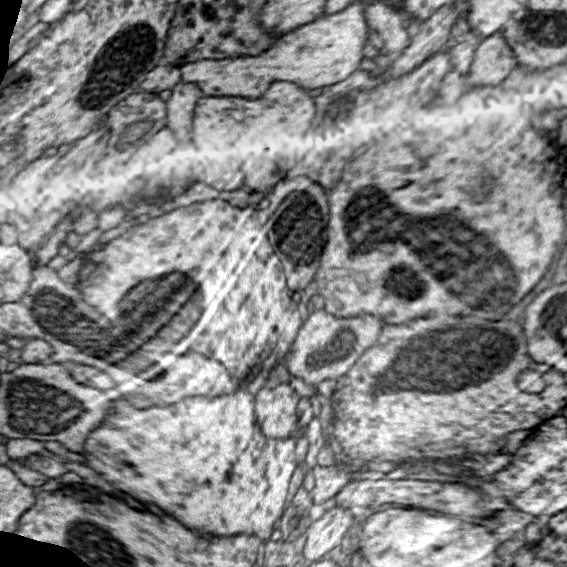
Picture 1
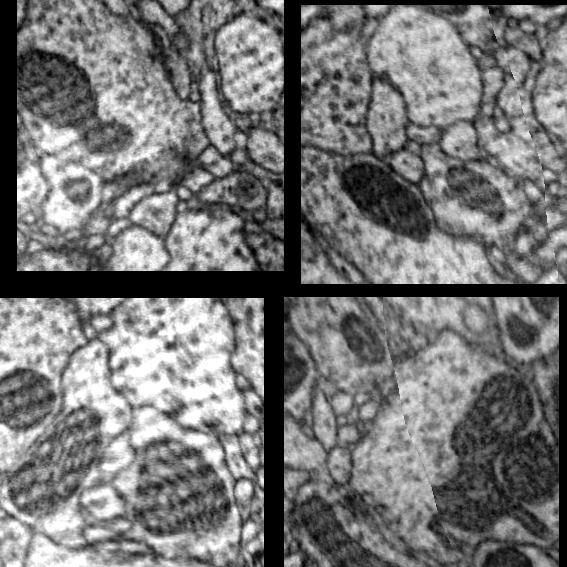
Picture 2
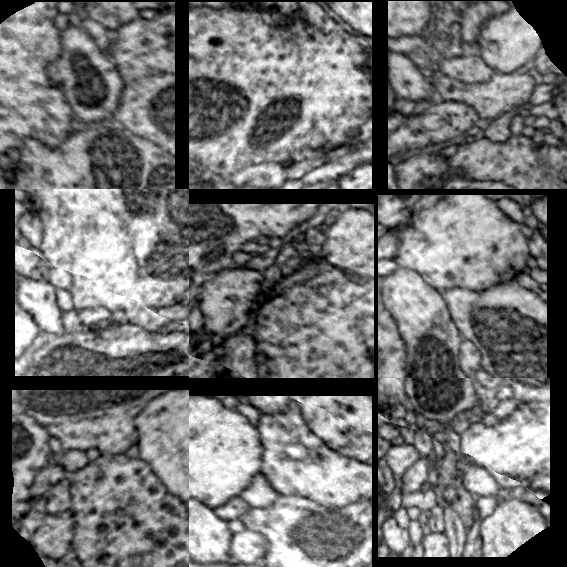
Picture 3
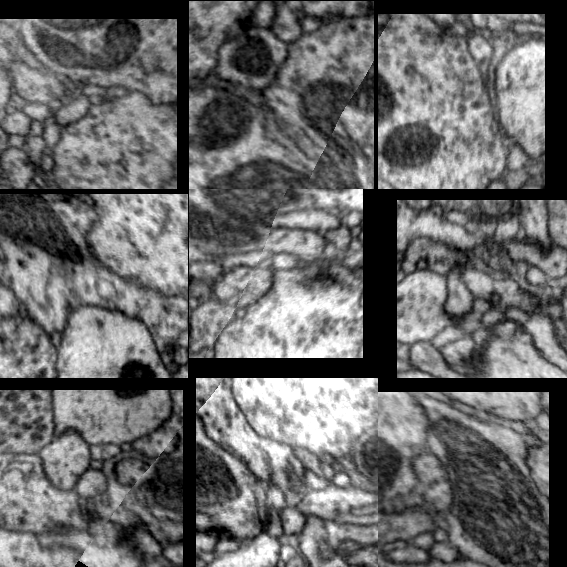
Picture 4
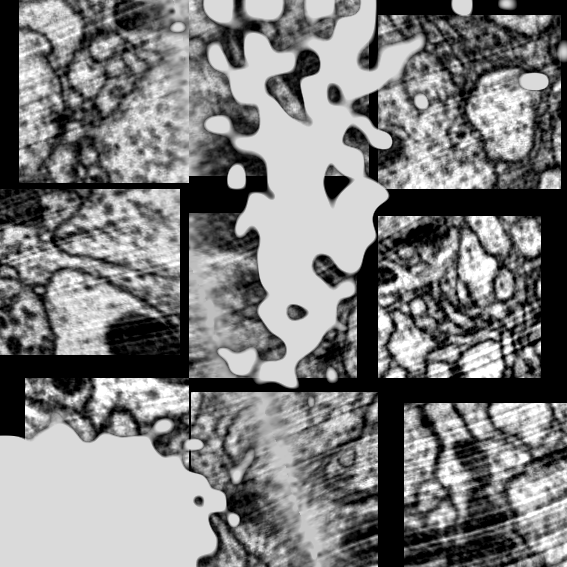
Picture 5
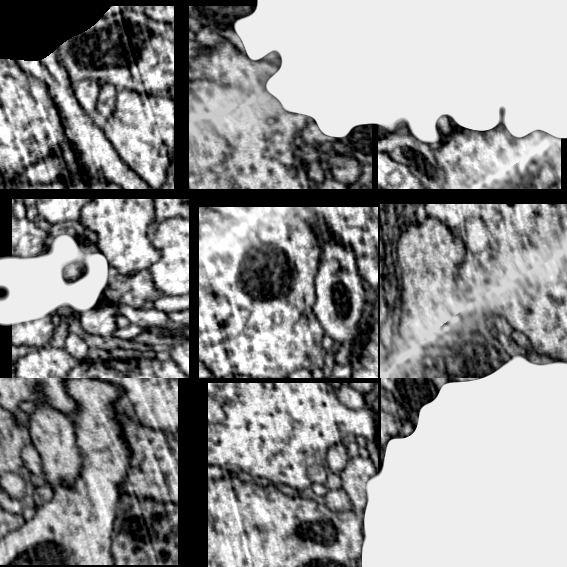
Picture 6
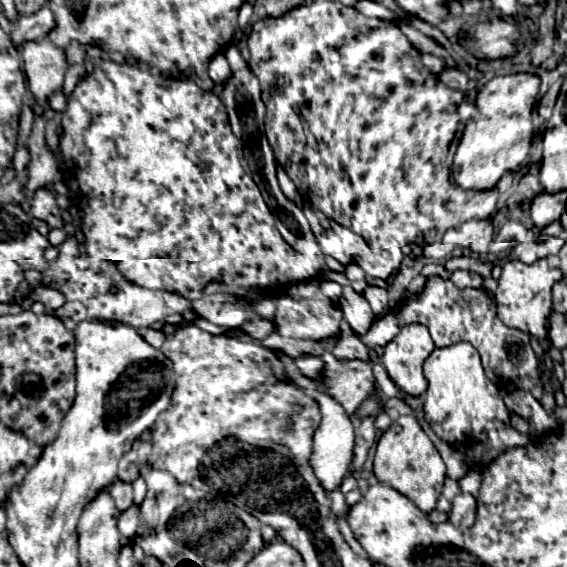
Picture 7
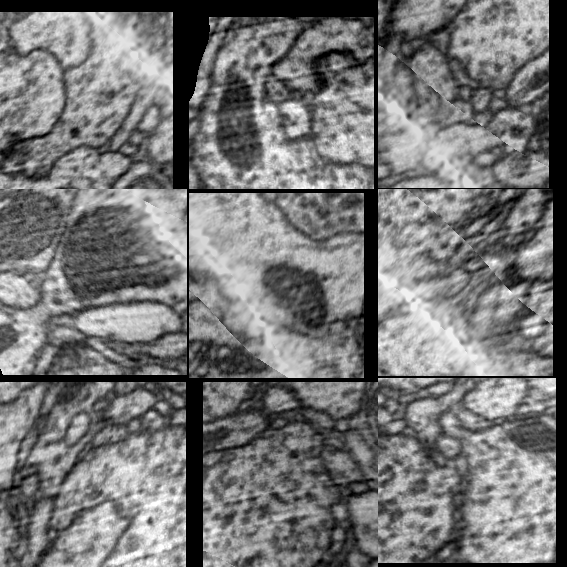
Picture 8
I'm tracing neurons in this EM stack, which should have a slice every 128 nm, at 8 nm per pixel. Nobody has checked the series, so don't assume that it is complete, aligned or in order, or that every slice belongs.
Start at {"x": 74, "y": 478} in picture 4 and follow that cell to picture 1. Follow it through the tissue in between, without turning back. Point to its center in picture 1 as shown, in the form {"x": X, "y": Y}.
{"x": 320, "y": 55}

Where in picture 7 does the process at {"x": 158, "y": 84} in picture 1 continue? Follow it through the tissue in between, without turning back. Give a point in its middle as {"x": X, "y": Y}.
{"x": 121, "y": 491}

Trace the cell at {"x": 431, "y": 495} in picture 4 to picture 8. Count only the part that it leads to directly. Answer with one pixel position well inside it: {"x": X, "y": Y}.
{"x": 295, "y": 117}

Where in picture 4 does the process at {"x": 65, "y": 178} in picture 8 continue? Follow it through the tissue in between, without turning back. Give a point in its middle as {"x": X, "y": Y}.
{"x": 532, "y": 210}

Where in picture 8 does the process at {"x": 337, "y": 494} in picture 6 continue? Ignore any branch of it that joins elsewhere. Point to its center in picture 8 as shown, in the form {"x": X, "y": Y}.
{"x": 447, "y": 446}

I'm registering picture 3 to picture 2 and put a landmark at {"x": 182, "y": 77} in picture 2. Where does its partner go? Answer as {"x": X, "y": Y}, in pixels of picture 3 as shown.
{"x": 307, "y": 30}

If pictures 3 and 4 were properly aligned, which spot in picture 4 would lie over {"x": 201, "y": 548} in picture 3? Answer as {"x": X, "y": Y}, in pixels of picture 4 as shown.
{"x": 56, "y": 456}

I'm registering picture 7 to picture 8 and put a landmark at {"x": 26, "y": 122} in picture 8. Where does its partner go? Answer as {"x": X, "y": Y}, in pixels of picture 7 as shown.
{"x": 475, "y": 383}

